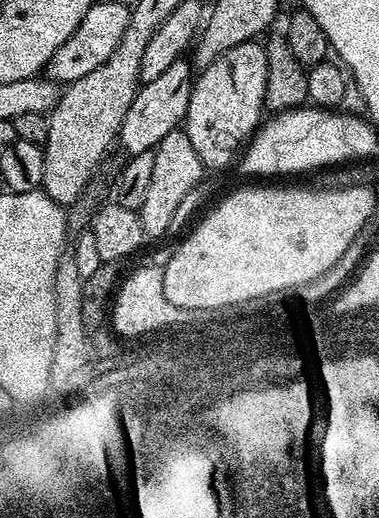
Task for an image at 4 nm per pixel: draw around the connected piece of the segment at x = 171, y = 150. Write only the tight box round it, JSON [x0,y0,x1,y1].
[138,128,206,239]

